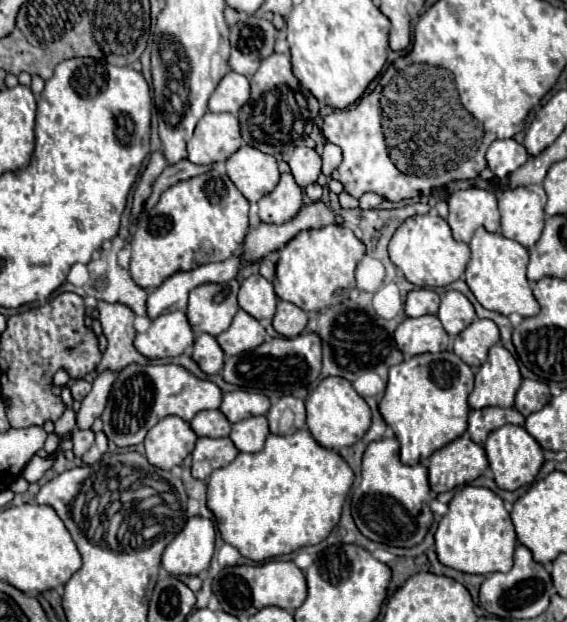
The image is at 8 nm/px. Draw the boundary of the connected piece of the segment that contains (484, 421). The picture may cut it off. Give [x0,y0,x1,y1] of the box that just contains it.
[469,408,525,444]

